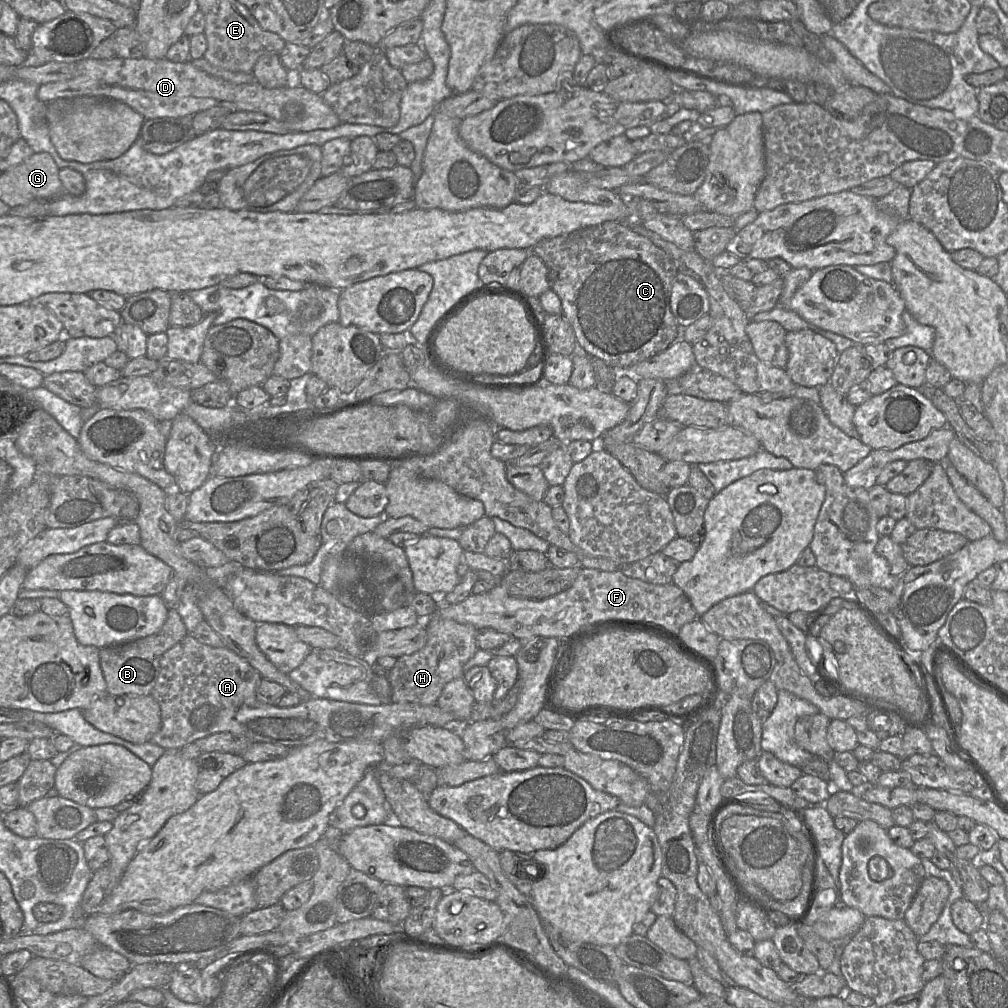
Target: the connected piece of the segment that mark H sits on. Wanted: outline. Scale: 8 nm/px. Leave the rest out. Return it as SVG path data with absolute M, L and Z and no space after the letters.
M438 609L429 619L425 619L425 623L425 647L414 654L397 658L395 666L389 672L391 702L437 704L444 686L451 680L464 676L464 665L478 650L476 627L443 619L438 615Z

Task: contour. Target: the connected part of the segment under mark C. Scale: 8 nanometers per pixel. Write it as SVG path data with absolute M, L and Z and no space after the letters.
M606 221L596 226L581 228L569 234L551 239L543 239L532 247L531 253L537 255L550 271L550 288L559 297L562 314L573 328L577 347L591 358L597 358L618 372L626 372L631 366L650 359L666 350L678 339L683 339L683 329L678 325L670 307L672 284L678 274L678 269L672 258L650 239L637 233L625 222Z

